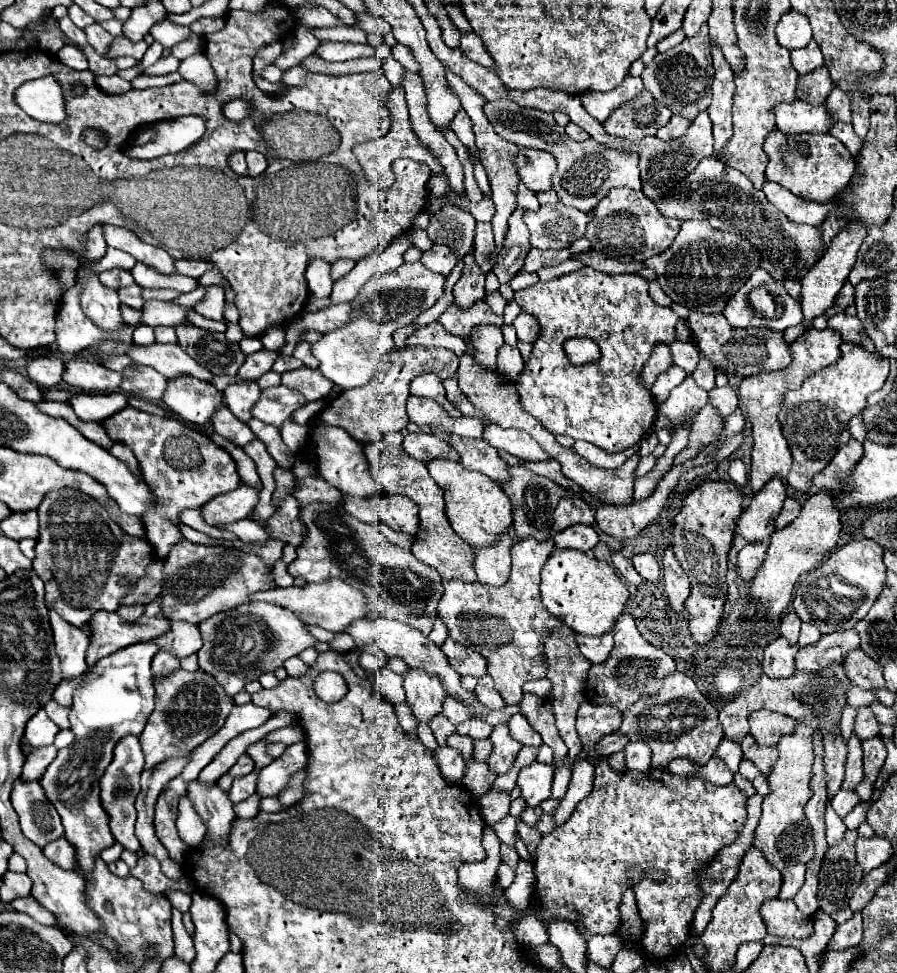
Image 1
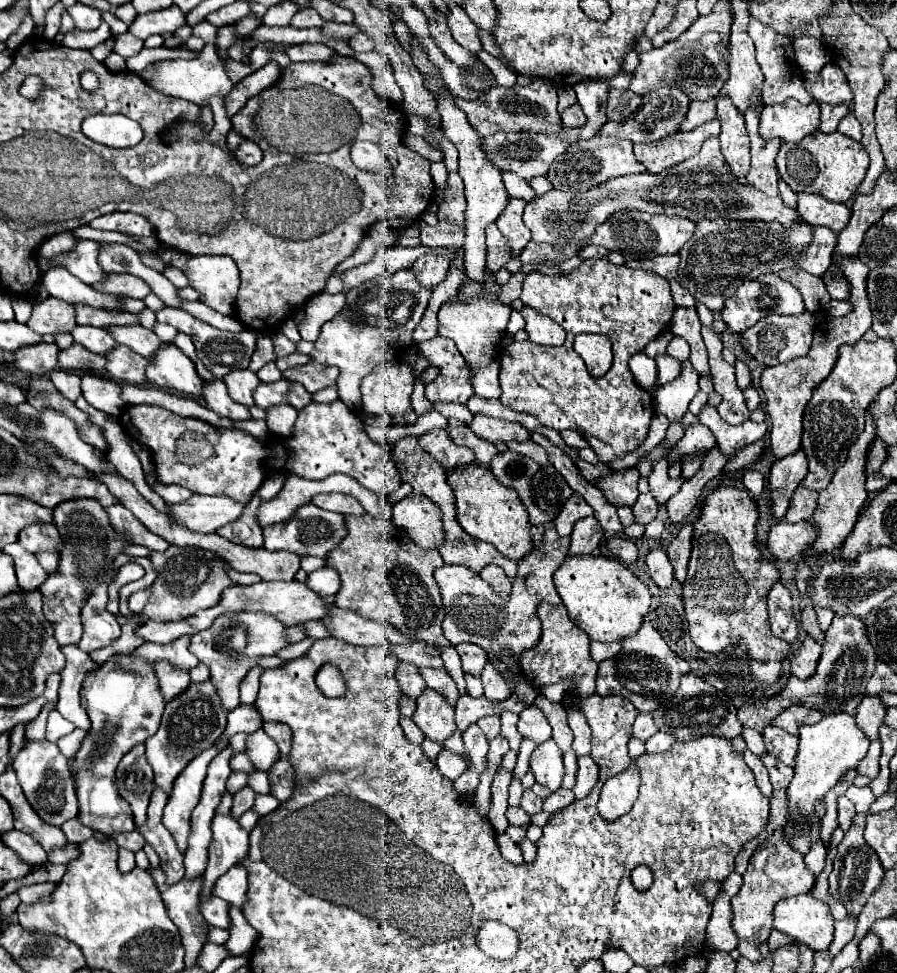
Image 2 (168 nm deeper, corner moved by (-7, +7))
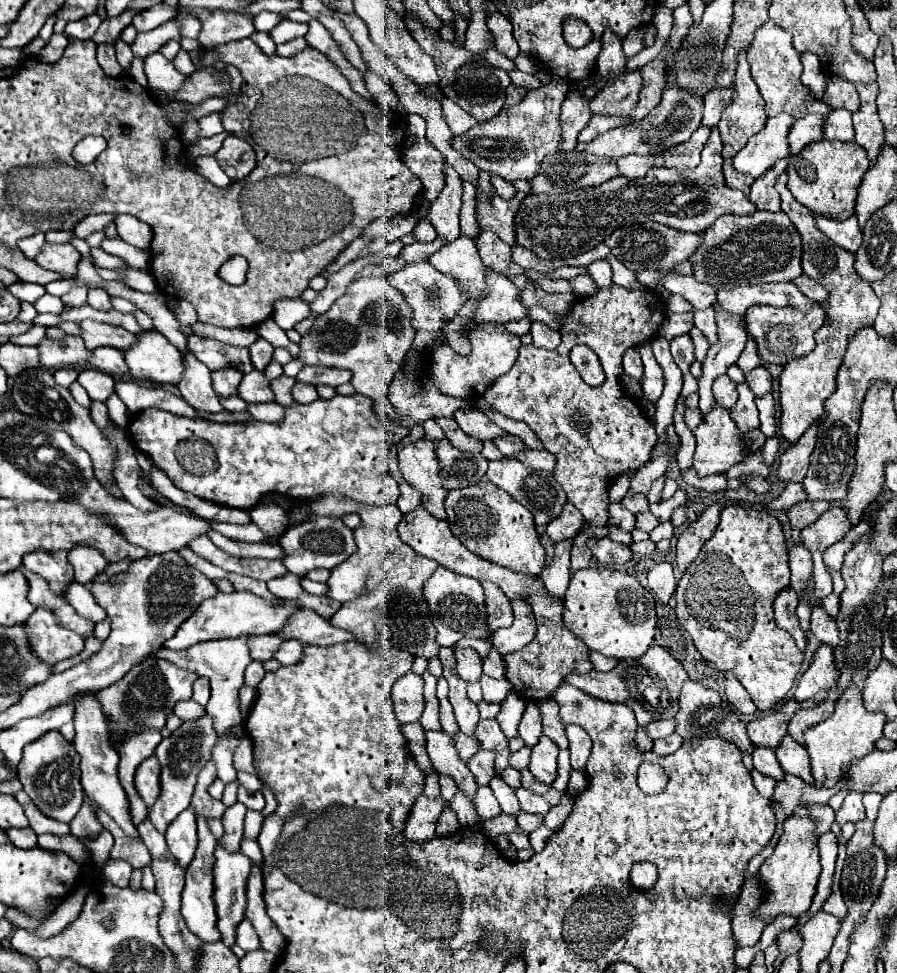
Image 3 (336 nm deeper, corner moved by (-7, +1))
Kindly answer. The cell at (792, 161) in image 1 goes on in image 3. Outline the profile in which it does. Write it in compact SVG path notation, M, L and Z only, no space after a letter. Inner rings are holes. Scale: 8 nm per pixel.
M818 141L806 145L800 153L788 157L788 189L796 197L798 203L808 207L814 215L830 217L830 219L848 219L854 215L856 205L856 191L858 185L868 171L870 161L866 157L864 149L858 149L858 145L842 143L842 141Z

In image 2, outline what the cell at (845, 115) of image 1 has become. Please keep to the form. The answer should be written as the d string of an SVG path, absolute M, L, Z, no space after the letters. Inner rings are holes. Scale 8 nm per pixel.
M822 103L820 105L822 119L820 119L818 131L822 131L822 133L834 133L836 127L838 127L838 123L840 123L840 119L846 117L848 111L850 111L850 107L846 103L844 105L826 105L826 103Z

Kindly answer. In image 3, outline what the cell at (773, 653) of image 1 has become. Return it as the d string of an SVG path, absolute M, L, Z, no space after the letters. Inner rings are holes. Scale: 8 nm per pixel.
M820 645L818 651L814 653L814 659L812 659L808 671L800 677L800 681L796 685L794 699L806 701L806 699L812 699L822 689L834 689L836 677L838 677L838 669L834 669L832 647Z

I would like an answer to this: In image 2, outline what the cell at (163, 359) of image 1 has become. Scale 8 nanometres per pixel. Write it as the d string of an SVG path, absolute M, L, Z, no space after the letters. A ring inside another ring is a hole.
M134 325L134 327L104 327L116 343L130 347L132 351L140 353L142 357L152 357L152 353L162 345L162 341L158 339L158 335L142 325Z

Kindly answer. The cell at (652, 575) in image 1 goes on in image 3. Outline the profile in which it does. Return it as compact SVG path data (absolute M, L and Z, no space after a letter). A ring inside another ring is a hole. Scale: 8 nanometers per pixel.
M662 561L656 563L650 571L648 571L648 587L652 589L652 593L662 601L668 603L668 599L672 597L672 593L676 591L676 577L672 571L672 565Z

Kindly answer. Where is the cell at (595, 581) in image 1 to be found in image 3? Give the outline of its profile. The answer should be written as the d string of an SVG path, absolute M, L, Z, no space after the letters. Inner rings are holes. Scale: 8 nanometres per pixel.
M578 569L570 577L564 597L564 625L592 651L616 659L642 657L652 645L656 629L654 597L632 575L614 569Z

